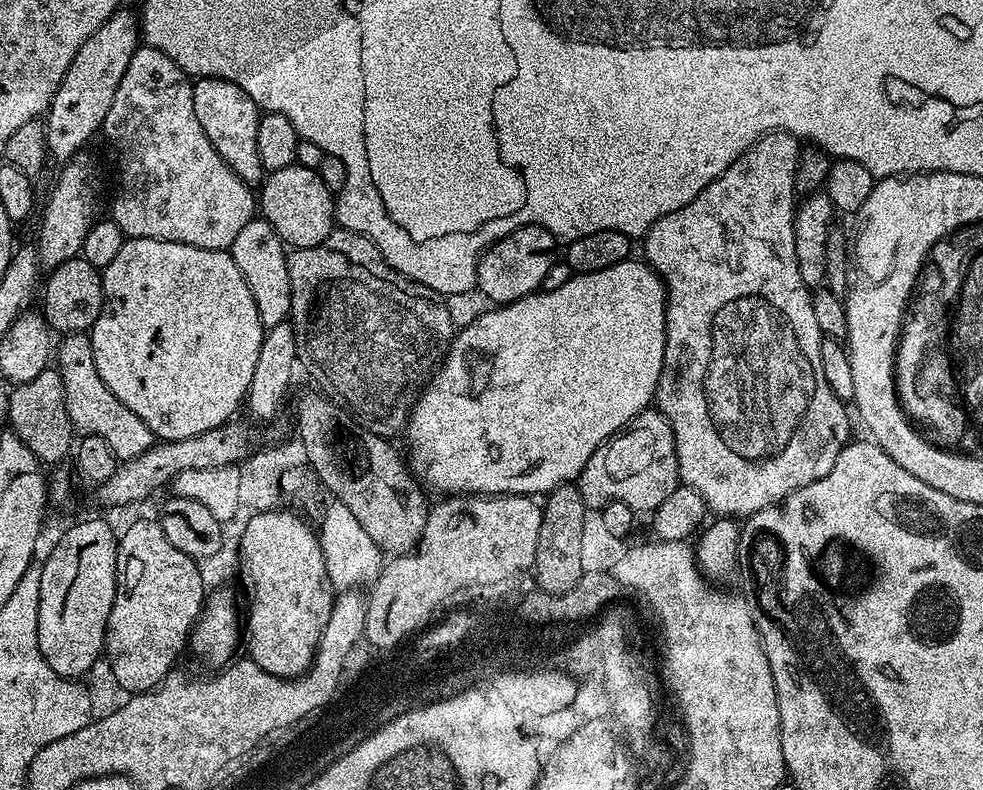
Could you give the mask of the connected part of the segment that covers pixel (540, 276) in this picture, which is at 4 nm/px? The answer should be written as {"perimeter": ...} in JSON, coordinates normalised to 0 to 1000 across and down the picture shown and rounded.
{"perimeter":[[[531,284],[527,291],[515,296],[503,306],[488,323],[484,338],[484,365],[502,386],[518,385],[527,377],[537,375],[552,361],[560,337],[568,333],[566,324],[567,300],[549,284]]]}

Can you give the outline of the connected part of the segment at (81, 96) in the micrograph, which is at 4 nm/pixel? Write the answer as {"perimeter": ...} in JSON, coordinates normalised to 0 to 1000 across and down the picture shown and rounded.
{"perimeter":[[[119,13],[108,29],[100,33],[100,38],[96,38],[96,43],[92,43],[92,48],[87,48],[87,53],[83,53],[83,63],[79,63],[79,68],[75,68],[75,78],[71,78],[55,124],[49,130],[45,168],[49,176],[49,196],[54,204],[68,205],[74,201],[80,194],[77,191],[97,167],[101,168],[107,158],[106,151],[108,144],[112,144],[112,129],[116,129],[116,118],[120,114],[120,104],[124,104],[124,94],[128,94],[128,84],[132,84],[132,73],[136,73],[139,61],[144,56],[139,16],[126,14]]]}

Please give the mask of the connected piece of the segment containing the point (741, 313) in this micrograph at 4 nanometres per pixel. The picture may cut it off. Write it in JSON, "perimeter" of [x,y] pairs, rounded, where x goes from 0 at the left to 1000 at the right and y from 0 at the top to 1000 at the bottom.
{"perimeter":[[[802,167],[779,168],[774,177],[763,184],[729,228],[722,230],[722,235],[718,235],[718,241],[714,241],[714,246],[710,246],[710,251],[706,251],[706,256],[694,261],[694,266],[686,266],[682,271],[669,276],[669,281],[665,281],[661,286],[661,291],[656,294],[653,300],[653,308],[655,308],[655,320],[653,320],[654,328],[671,348],[671,353],[675,356],[675,367],[680,371],[680,381],[678,382],[678,448],[673,458],[673,473],[671,475],[671,482],[667,490],[667,505],[665,511],[669,520],[682,534],[682,539],[684,541],[686,559],[688,561],[688,573],[690,575],[692,613],[697,618],[710,620],[710,625],[714,625],[714,630],[716,632],[717,644],[719,644],[721,649],[728,648],[724,651],[732,656],[763,654],[771,646],[775,646],[784,638],[791,638],[793,634],[799,633],[804,624],[812,622],[813,618],[820,615],[824,610],[828,610],[832,601],[830,586],[834,582],[834,571],[841,565],[842,556],[846,552],[846,546],[848,546],[854,537],[859,537],[863,532],[863,522],[859,518],[858,509],[846,497],[846,486],[842,482],[841,473],[838,472],[838,451],[834,447],[836,427],[832,418],[832,406],[828,404],[828,387],[826,386],[824,366],[816,357],[816,347],[812,347],[812,327],[808,322],[808,276],[810,275],[810,261],[812,257],[810,216],[812,215],[812,205],[814,204],[815,186],[815,178],[811,176],[811,173],[805,172]]]}

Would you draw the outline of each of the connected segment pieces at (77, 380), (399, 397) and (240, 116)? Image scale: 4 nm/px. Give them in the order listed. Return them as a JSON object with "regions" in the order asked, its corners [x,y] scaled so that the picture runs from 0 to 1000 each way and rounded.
{"regions":[[[[75,420],[64,427],[55,446],[55,465],[63,478],[63,489],[67,499],[67,524],[71,524],[71,534],[78,548],[86,552],[99,552],[112,565],[119,584],[135,582],[149,570],[153,570],[157,553],[153,539],[136,524],[136,519],[128,515],[119,501],[104,484],[104,473],[100,473],[100,463],[96,458],[93,424]]],[[[346,289],[346,305],[342,314],[337,314],[337,308],[331,306],[318,314],[297,314],[293,319],[293,341],[295,342],[295,392],[297,394],[295,409],[301,429],[301,453],[306,467],[313,470],[313,476],[318,481],[320,490],[329,500],[333,501],[339,511],[351,516],[358,525],[358,530],[366,538],[370,546],[400,554],[412,546],[415,535],[415,525],[418,524],[423,506],[431,495],[436,481],[439,480],[450,452],[460,437],[462,414],[460,415],[460,400],[451,378],[445,377],[432,359],[426,359],[424,354],[417,354],[408,344],[403,344],[387,324],[385,311],[376,301],[372,301],[367,294],[357,294],[354,289]]],[[[217,96],[200,100],[195,108],[197,119],[197,144],[201,144],[201,156],[210,175],[214,175],[214,185],[222,190],[226,205],[246,225],[253,235],[260,235],[268,229],[271,219],[267,210],[267,200],[262,200],[262,154],[267,142],[260,132],[238,104],[223,101]]]]}

